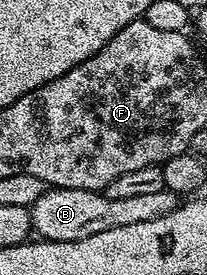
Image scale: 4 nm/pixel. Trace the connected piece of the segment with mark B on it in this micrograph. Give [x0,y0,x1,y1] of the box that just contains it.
[29,188,179,242]

